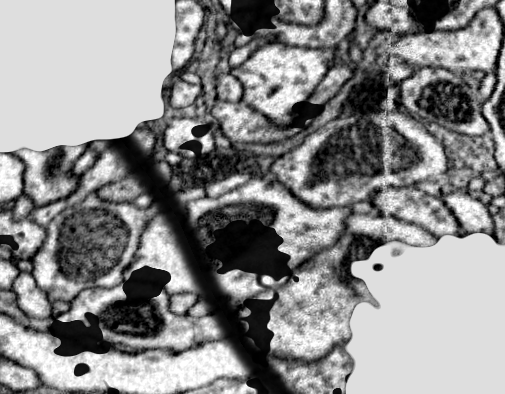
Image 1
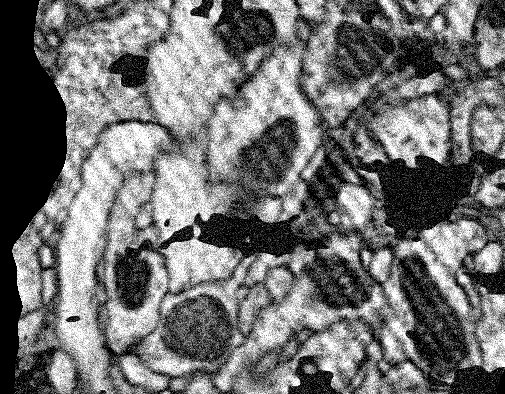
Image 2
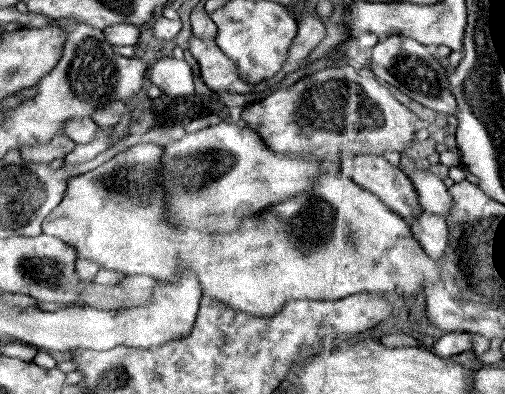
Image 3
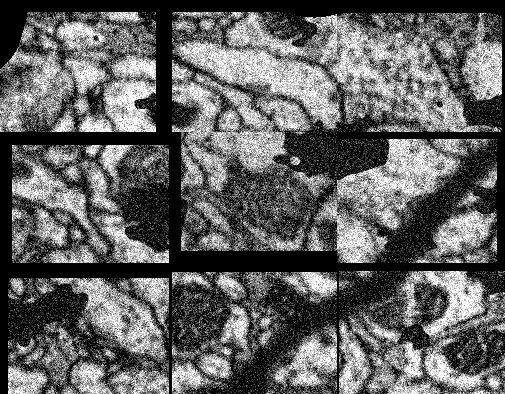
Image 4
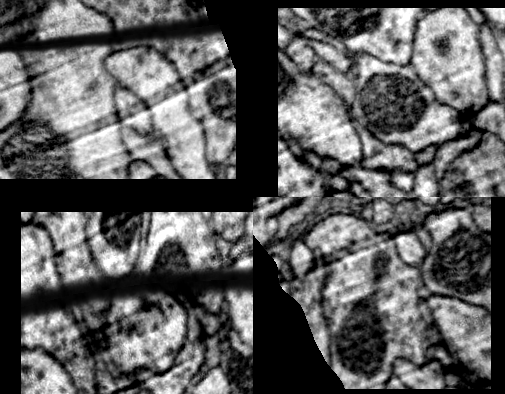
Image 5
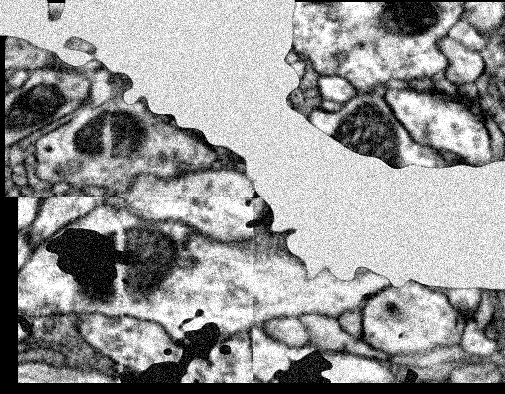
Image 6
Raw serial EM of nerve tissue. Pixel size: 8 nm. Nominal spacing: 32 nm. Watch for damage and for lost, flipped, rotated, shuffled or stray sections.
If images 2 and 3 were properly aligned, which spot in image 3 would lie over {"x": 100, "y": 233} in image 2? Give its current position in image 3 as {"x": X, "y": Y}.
{"x": 81, "y": 313}

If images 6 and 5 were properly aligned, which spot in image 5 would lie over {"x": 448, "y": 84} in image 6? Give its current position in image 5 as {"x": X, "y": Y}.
{"x": 440, "y": 359}

